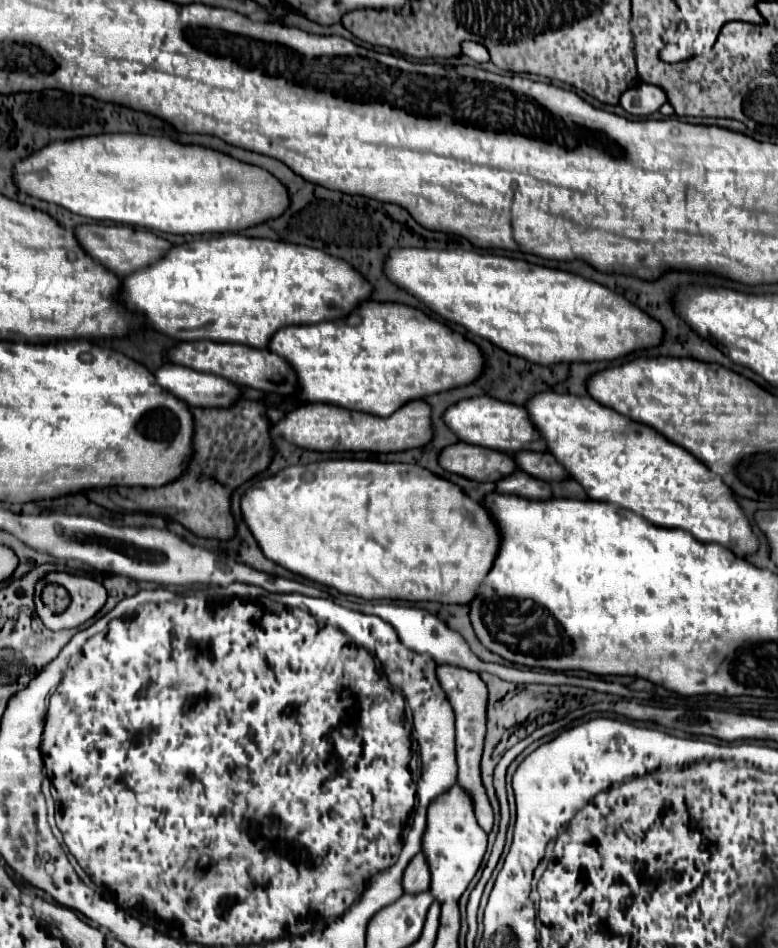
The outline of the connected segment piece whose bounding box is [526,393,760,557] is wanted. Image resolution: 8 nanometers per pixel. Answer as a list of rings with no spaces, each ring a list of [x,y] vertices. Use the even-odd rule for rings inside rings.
[[[540,393],[528,401],[526,409],[550,443],[548,451],[586,489],[590,499],[626,507],[656,527],[684,529],[694,539],[724,545],[738,557],[750,557],[760,549],[732,489],[656,429],[632,421],[592,397]]]

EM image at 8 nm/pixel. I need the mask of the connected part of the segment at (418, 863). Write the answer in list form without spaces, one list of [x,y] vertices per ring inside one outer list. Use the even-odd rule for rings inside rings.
[[[422,851],[408,863],[402,885],[406,893],[422,893],[430,889],[430,867],[426,867],[426,857]]]

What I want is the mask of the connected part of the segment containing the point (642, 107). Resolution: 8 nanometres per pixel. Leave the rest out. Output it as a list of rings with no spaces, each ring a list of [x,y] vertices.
[[[642,83],[642,85],[634,87],[634,89],[628,89],[626,95],[622,95],[620,105],[630,115],[644,117],[644,115],[652,115],[654,111],[658,111],[666,101],[668,101],[666,99],[666,93],[660,87]]]

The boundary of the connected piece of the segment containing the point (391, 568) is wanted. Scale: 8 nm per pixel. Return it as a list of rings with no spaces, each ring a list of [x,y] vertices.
[[[330,459],[286,467],[244,493],[242,515],[268,559],[310,581],[368,601],[402,599],[470,605],[494,565],[494,555],[498,555],[498,527],[486,515],[486,507],[470,499],[458,485],[410,463]]]

